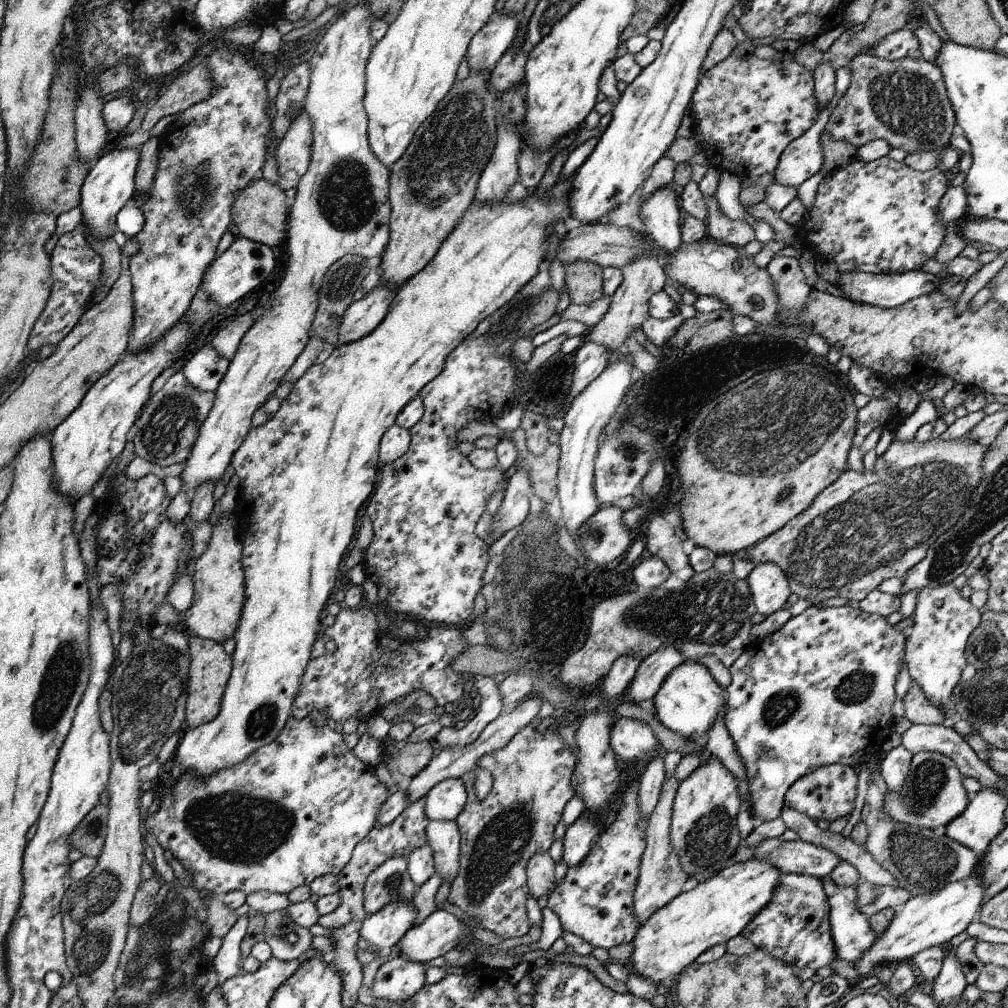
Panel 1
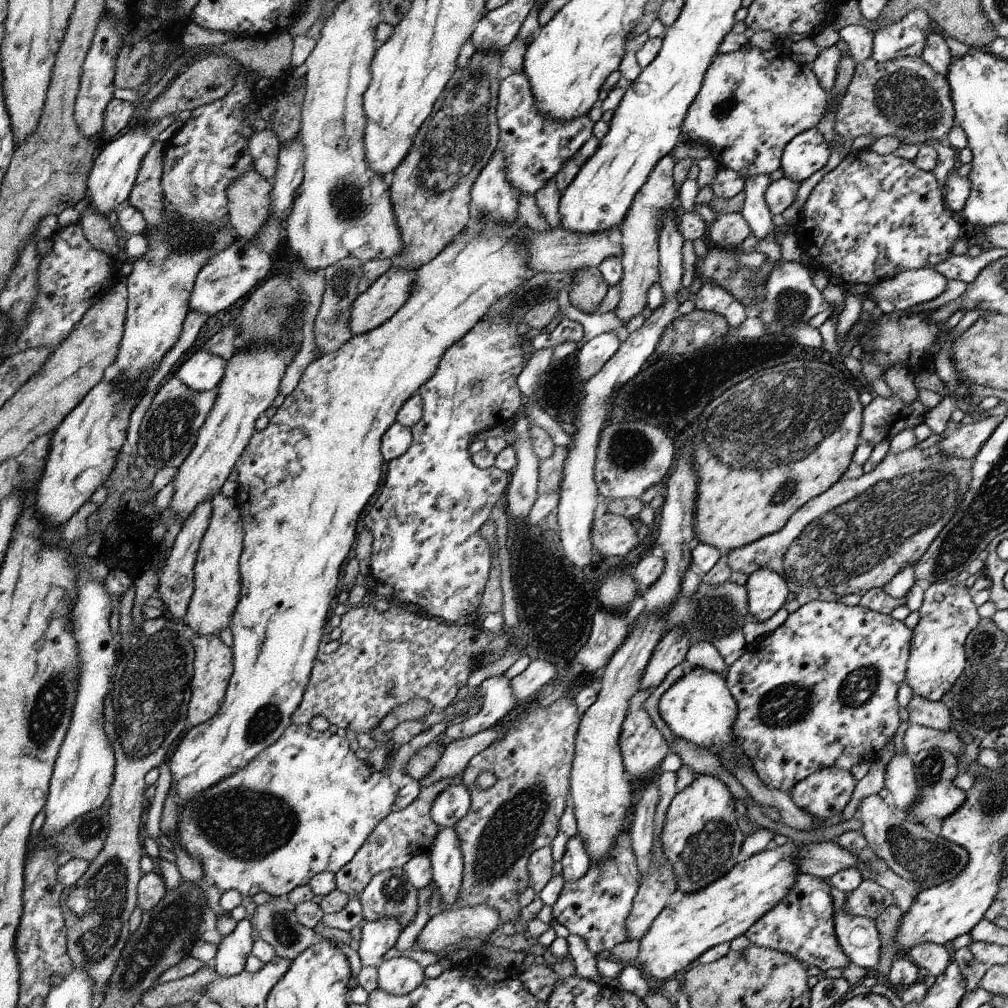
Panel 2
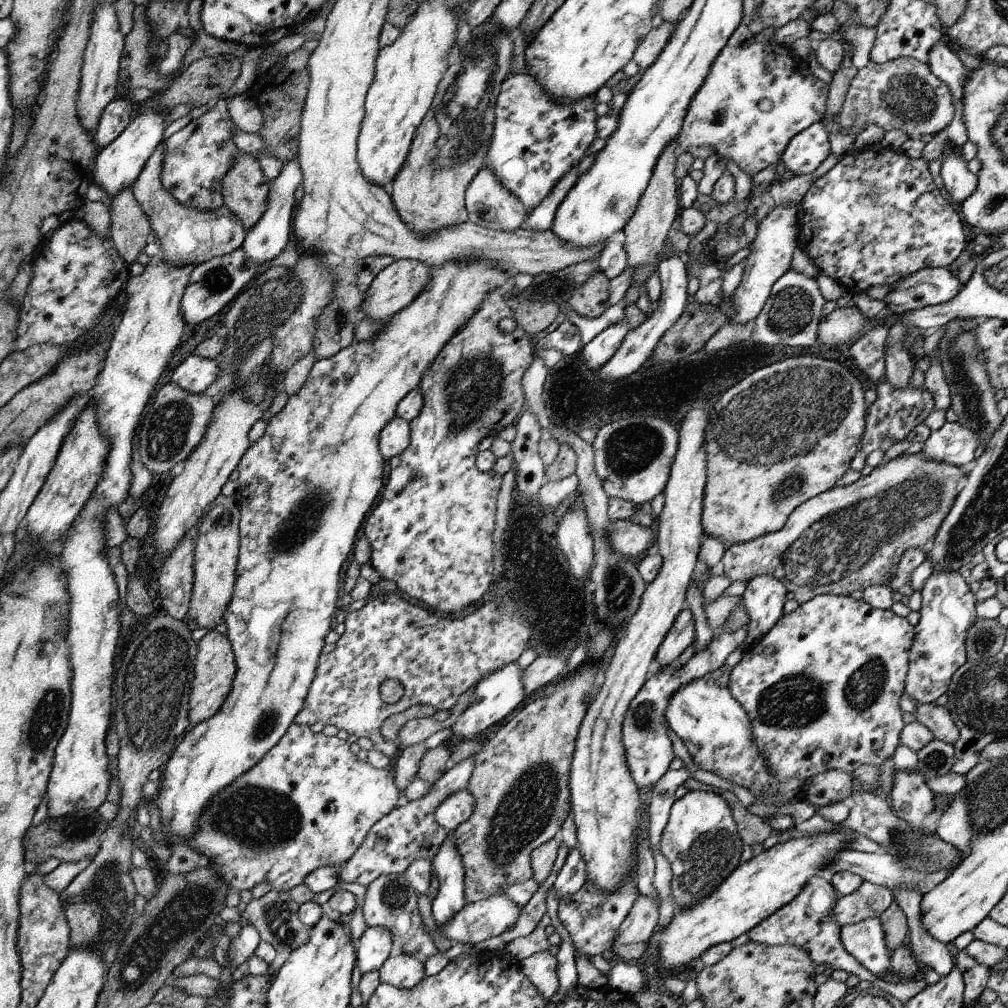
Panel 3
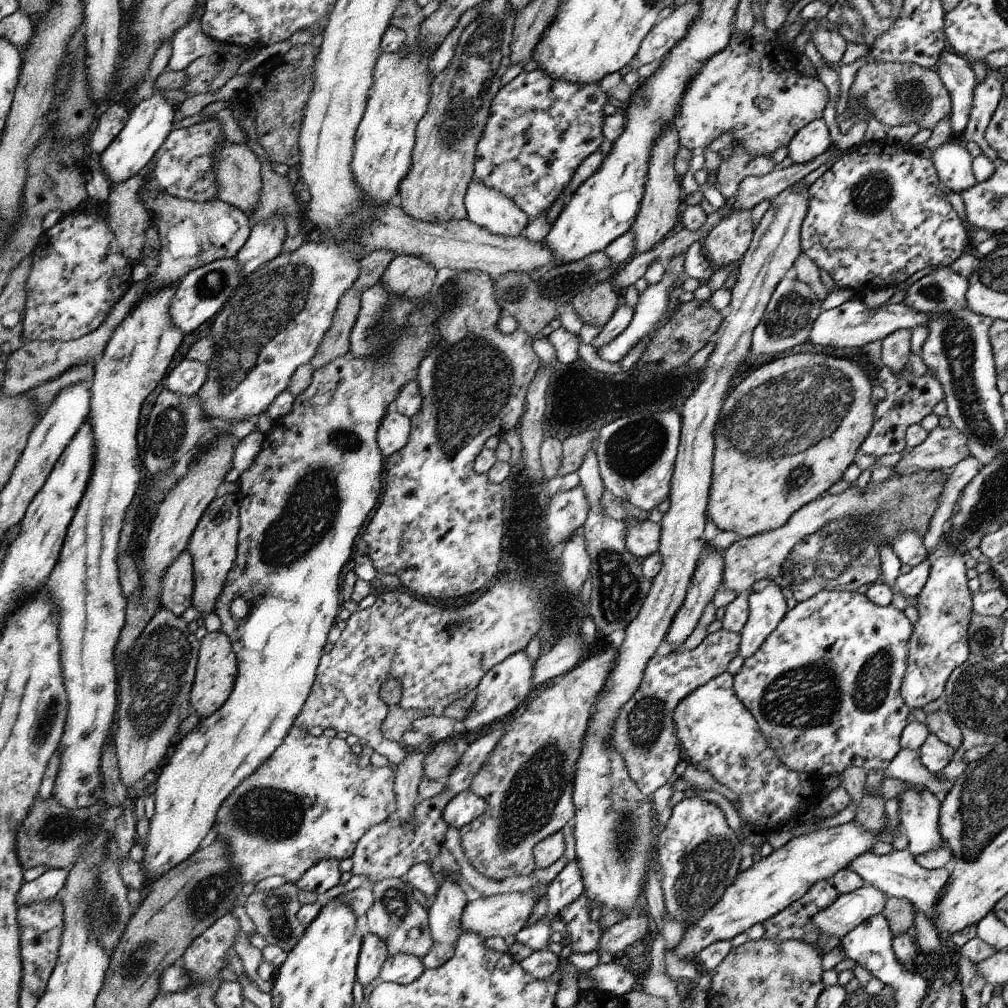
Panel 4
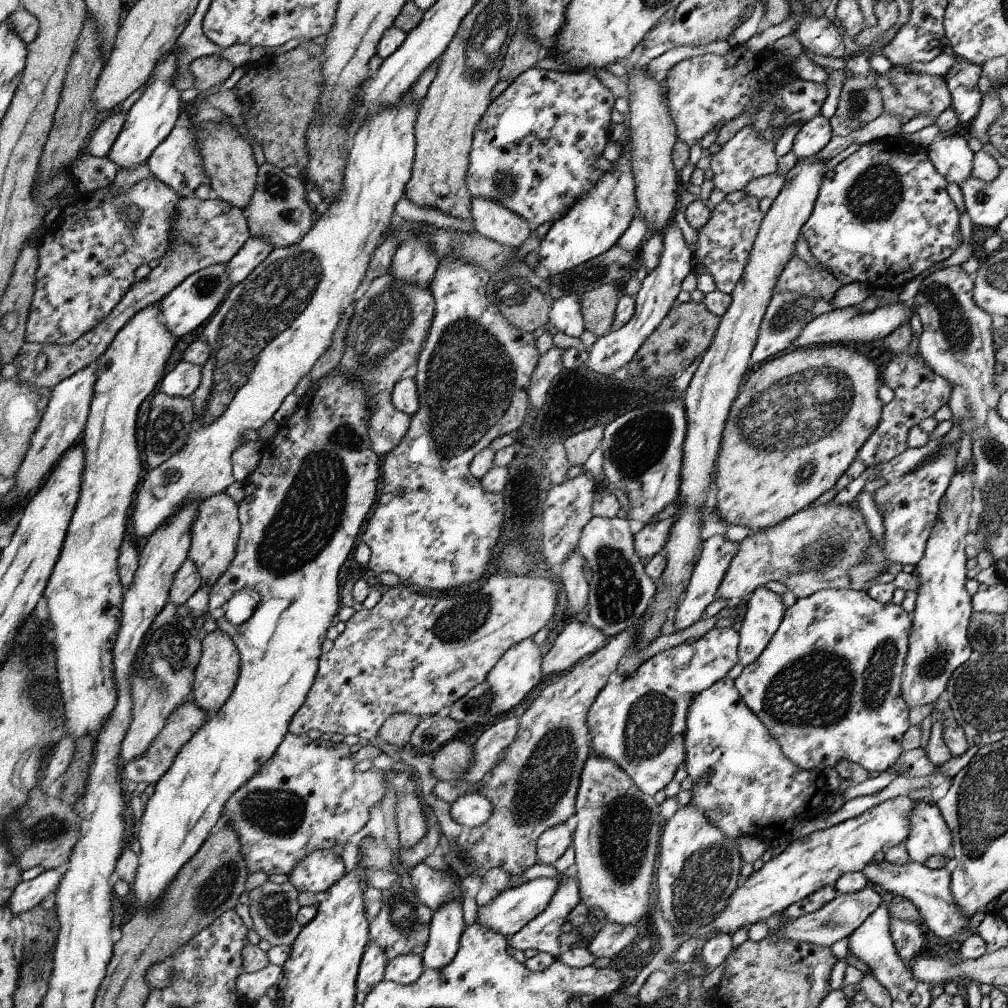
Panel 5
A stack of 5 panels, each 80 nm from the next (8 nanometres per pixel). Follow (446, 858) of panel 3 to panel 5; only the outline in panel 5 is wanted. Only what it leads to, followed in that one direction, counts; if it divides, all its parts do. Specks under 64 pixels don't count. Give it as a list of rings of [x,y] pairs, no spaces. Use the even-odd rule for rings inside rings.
[[[458,899],[446,901],[432,913],[429,941],[421,954],[425,969],[440,970],[452,962],[467,925],[462,914],[462,903]]]

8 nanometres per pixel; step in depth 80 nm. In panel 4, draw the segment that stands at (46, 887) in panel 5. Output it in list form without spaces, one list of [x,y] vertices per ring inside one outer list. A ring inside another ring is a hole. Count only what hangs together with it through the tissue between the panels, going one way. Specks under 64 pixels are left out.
[[[60,867],[48,869],[42,876],[24,883],[19,890],[19,905],[24,906],[44,899],[53,899],[64,888],[71,870]]]

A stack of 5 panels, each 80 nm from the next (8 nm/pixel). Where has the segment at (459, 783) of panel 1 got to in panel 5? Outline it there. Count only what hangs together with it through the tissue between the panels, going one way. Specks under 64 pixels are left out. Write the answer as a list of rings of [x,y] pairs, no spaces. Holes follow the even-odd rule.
[[[478,792],[466,793],[451,803],[451,817],[460,825],[474,828],[485,823],[493,811],[493,804]]]

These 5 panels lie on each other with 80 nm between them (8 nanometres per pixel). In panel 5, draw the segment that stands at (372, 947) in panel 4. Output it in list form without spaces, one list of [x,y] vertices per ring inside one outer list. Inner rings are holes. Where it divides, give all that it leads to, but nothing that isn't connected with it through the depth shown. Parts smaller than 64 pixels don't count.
[[[375,940],[369,941],[359,966],[357,990],[368,994],[383,980],[388,961],[386,953]]]

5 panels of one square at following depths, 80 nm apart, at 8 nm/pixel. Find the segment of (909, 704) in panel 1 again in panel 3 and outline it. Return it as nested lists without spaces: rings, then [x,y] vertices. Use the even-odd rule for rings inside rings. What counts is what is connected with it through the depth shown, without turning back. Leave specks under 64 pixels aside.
[[[943,701],[936,703],[918,703],[915,720],[932,732],[936,739],[954,744],[959,737],[958,725],[952,720],[950,711]]]

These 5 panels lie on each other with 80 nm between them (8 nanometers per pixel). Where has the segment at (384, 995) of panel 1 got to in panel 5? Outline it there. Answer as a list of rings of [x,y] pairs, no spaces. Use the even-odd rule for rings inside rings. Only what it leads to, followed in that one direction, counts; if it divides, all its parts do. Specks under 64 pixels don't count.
[[[416,953],[398,955],[387,961],[384,973],[384,981],[392,981],[401,985],[409,985],[416,982],[425,971],[423,958]]]

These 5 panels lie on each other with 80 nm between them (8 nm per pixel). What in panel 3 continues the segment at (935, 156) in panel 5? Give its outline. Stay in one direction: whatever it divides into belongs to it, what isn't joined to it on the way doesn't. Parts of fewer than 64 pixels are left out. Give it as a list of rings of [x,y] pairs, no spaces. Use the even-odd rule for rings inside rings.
[[[953,147],[952,155],[940,158],[944,161],[941,164],[940,176],[943,186],[952,196],[952,200],[958,206],[964,202],[976,190],[977,176],[966,168],[967,161],[960,154],[960,150]]]

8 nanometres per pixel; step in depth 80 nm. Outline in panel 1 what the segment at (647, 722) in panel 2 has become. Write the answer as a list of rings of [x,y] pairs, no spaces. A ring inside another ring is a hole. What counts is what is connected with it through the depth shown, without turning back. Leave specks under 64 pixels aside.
[[[618,716],[611,726],[610,743],[620,760],[627,764],[628,760],[646,760],[656,750],[658,740],[646,724]]]

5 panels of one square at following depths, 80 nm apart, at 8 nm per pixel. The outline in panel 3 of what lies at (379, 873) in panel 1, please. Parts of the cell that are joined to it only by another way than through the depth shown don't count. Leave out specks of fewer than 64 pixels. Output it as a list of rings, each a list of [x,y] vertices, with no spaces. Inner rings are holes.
[[[404,873],[382,875],[367,886],[362,910],[368,927],[386,927],[393,932],[394,955],[415,955],[419,961],[424,962],[426,958],[437,955],[439,951],[431,936],[424,931],[425,926],[416,902],[417,895]]]

